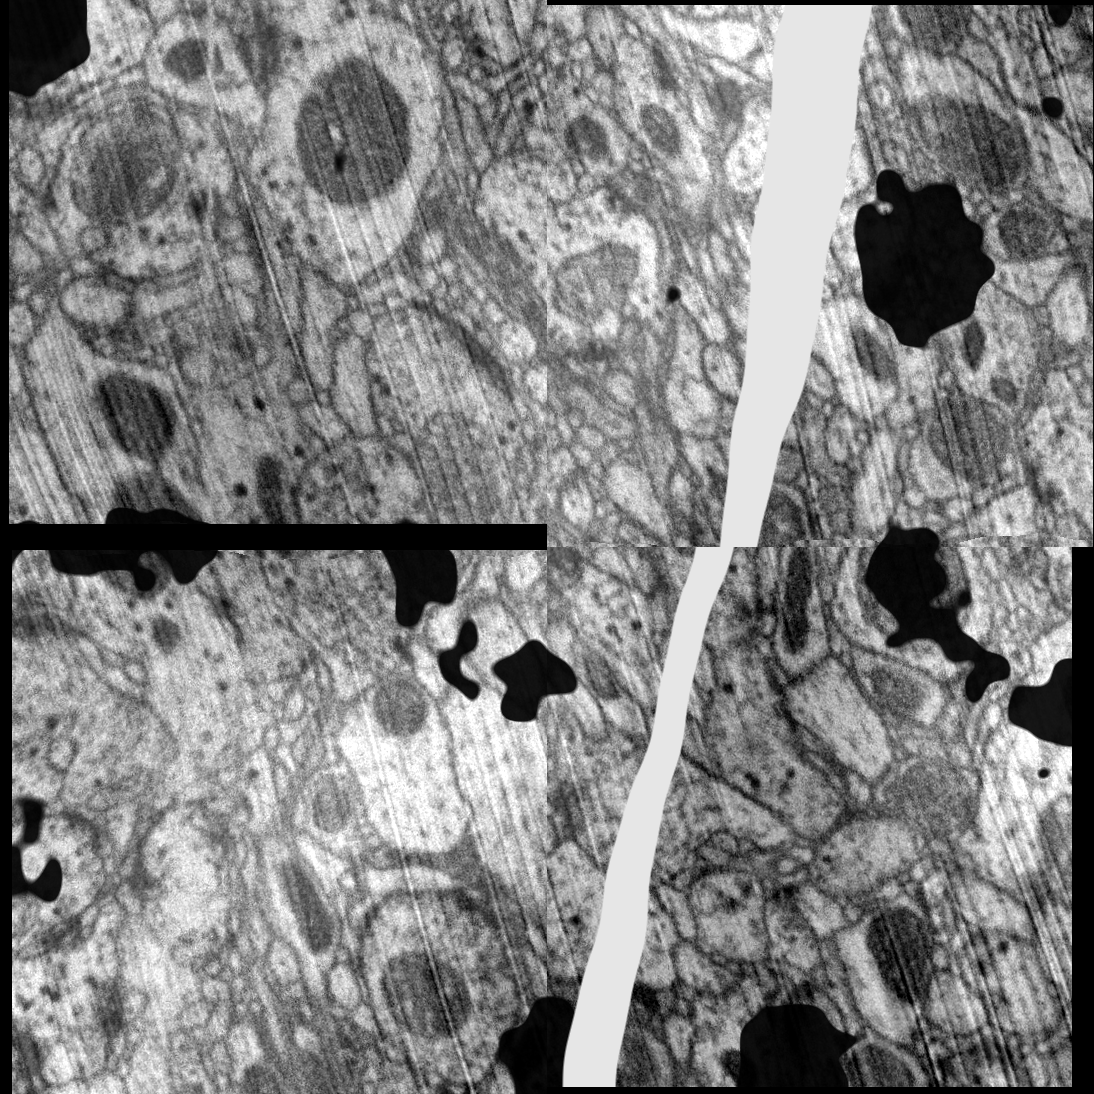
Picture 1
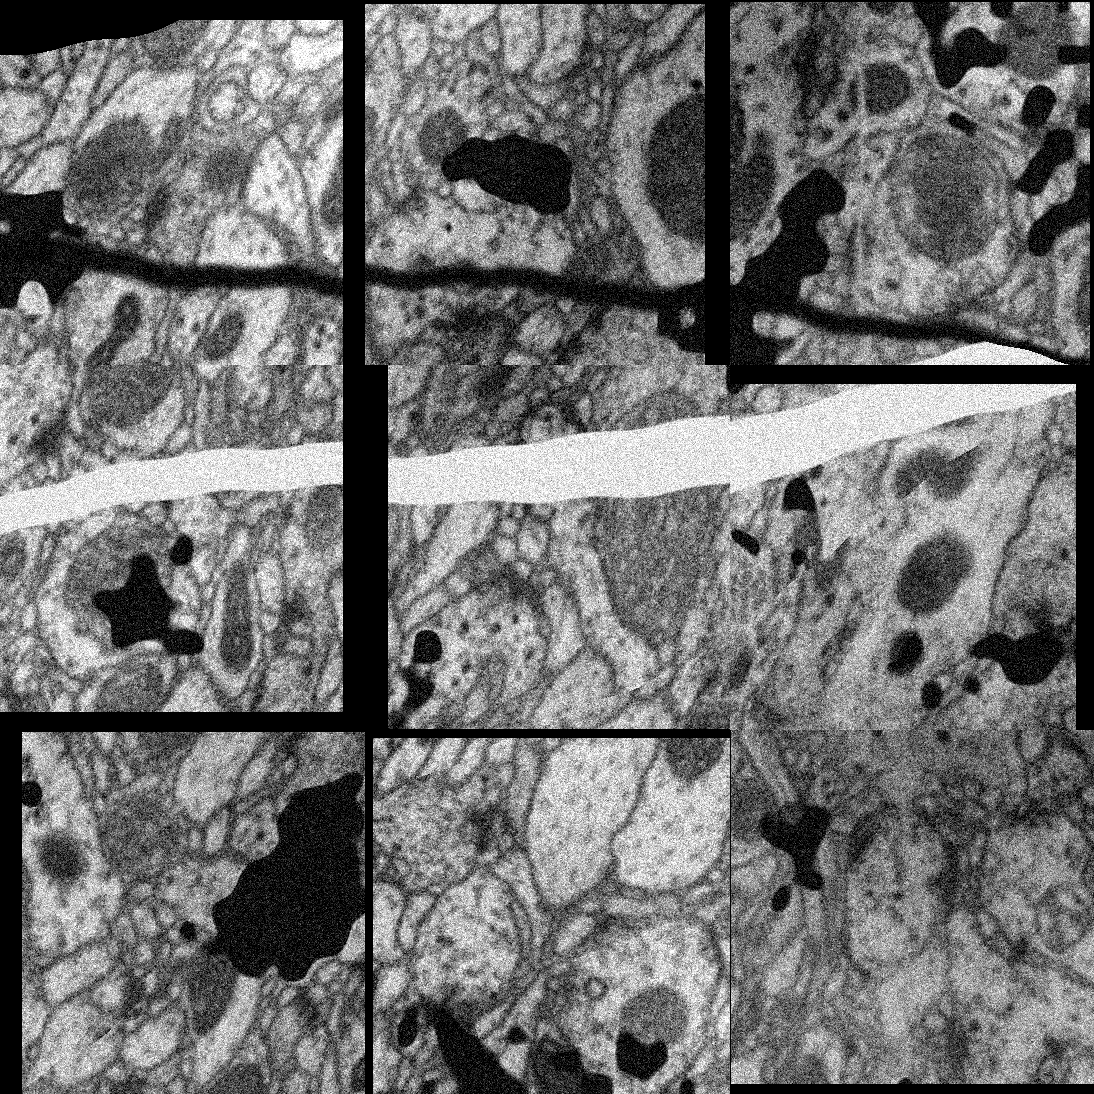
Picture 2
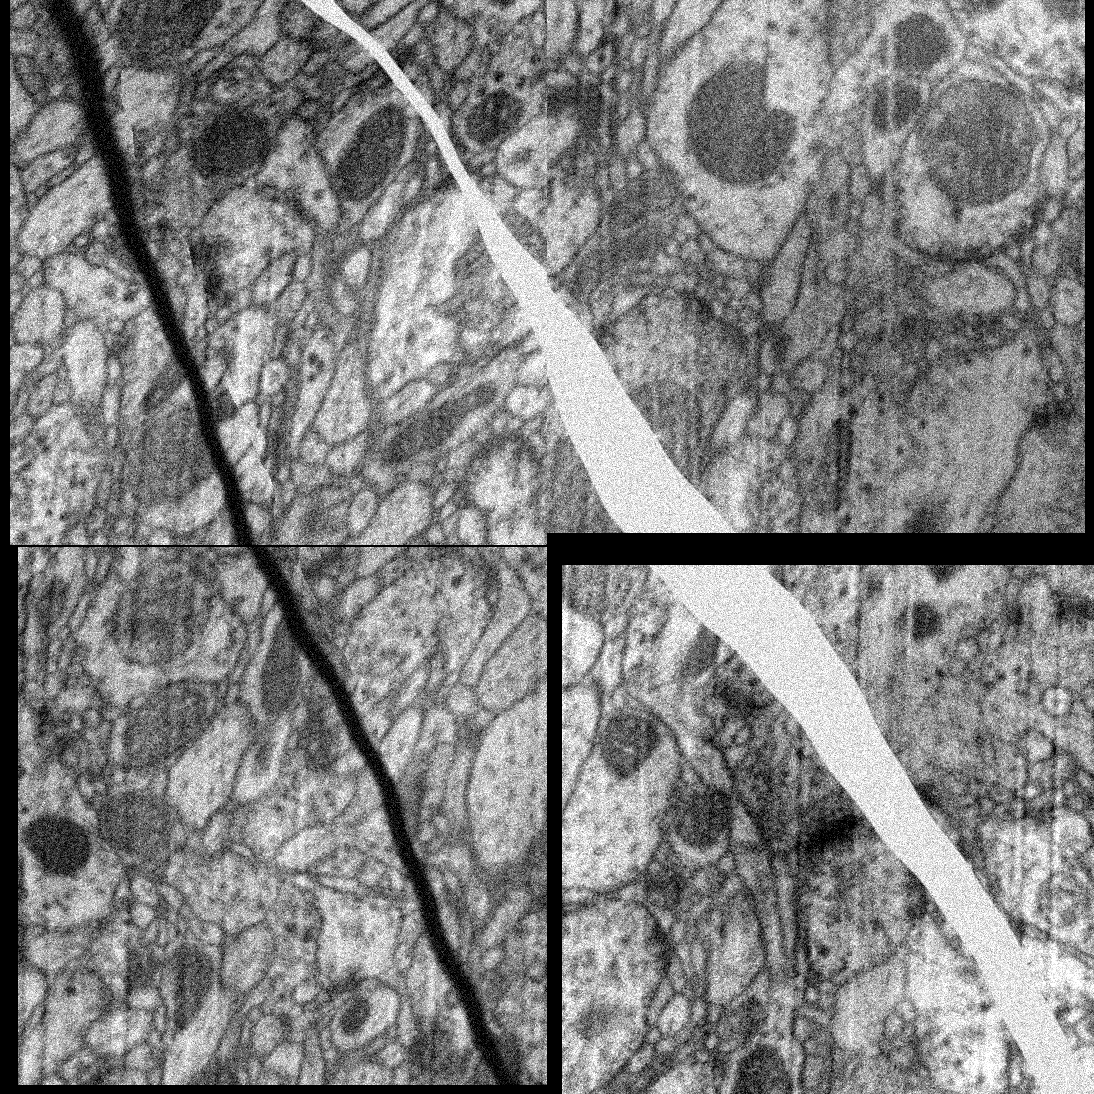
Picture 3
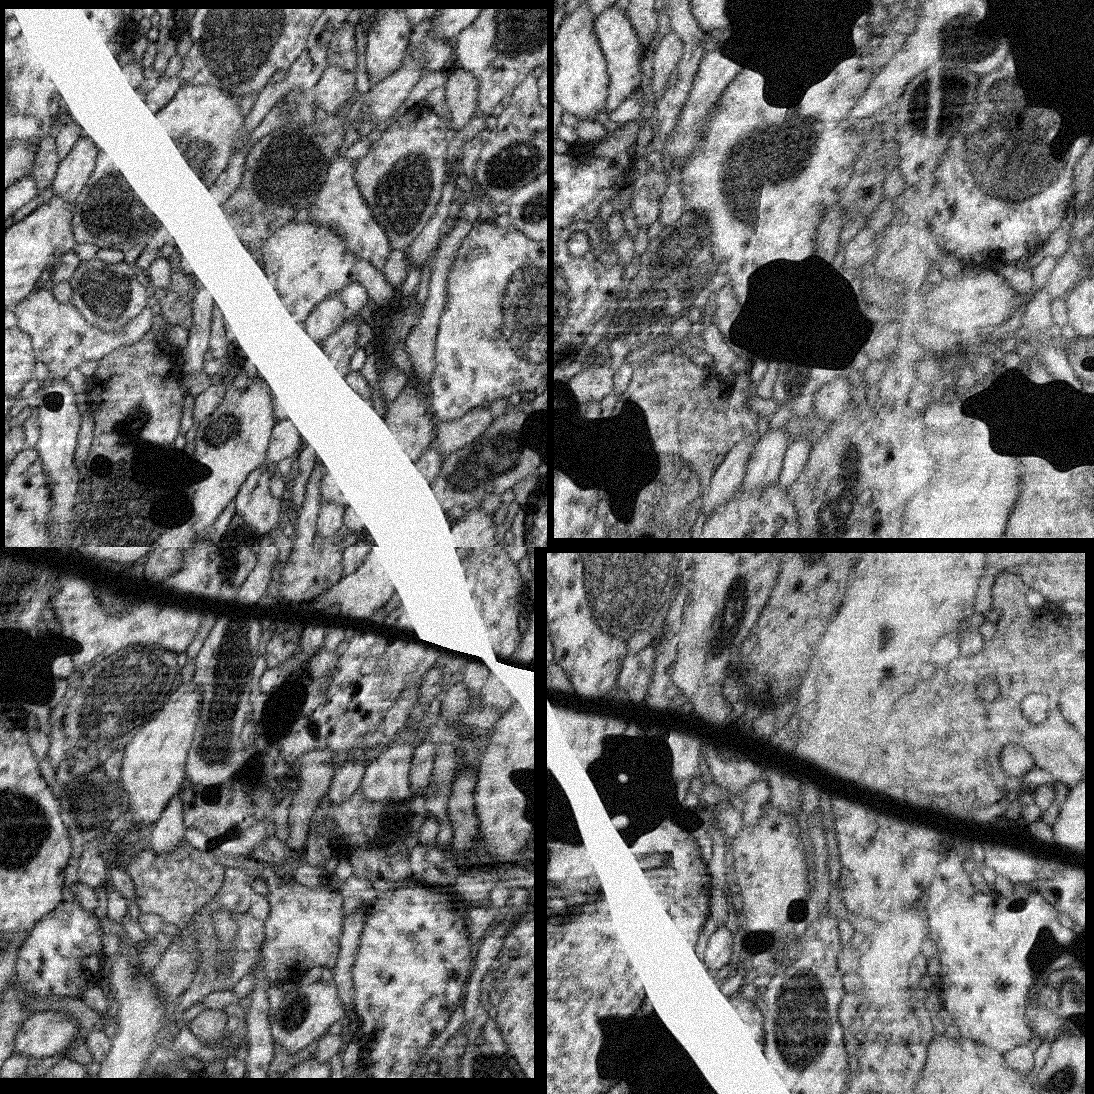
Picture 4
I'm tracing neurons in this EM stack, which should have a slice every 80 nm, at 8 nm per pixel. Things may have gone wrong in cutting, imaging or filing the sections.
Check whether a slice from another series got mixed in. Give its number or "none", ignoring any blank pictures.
none

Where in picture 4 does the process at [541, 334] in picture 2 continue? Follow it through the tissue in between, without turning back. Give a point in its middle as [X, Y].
[592, 387]

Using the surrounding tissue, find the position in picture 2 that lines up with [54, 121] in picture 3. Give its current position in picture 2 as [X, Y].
[0, 118]

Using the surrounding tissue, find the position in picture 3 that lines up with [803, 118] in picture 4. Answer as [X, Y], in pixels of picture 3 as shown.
[767, 115]

